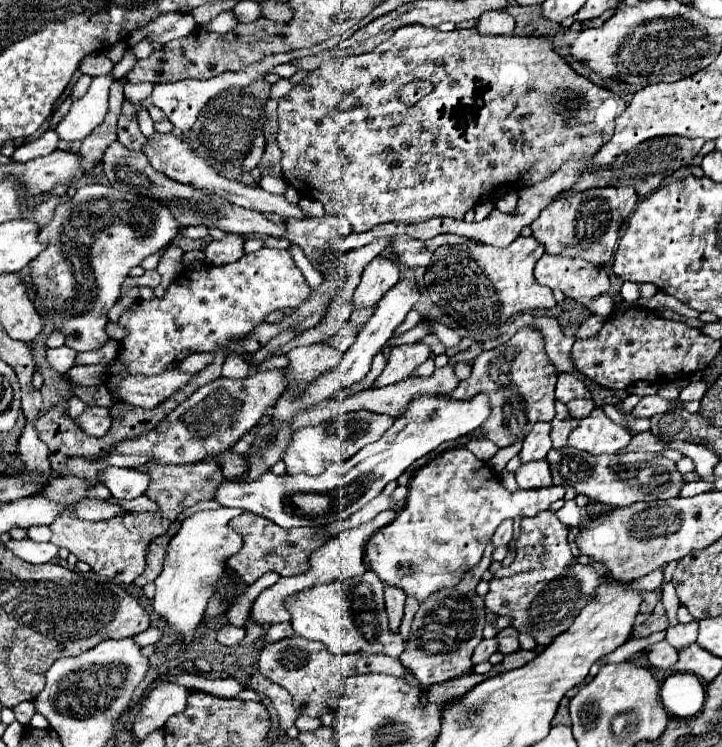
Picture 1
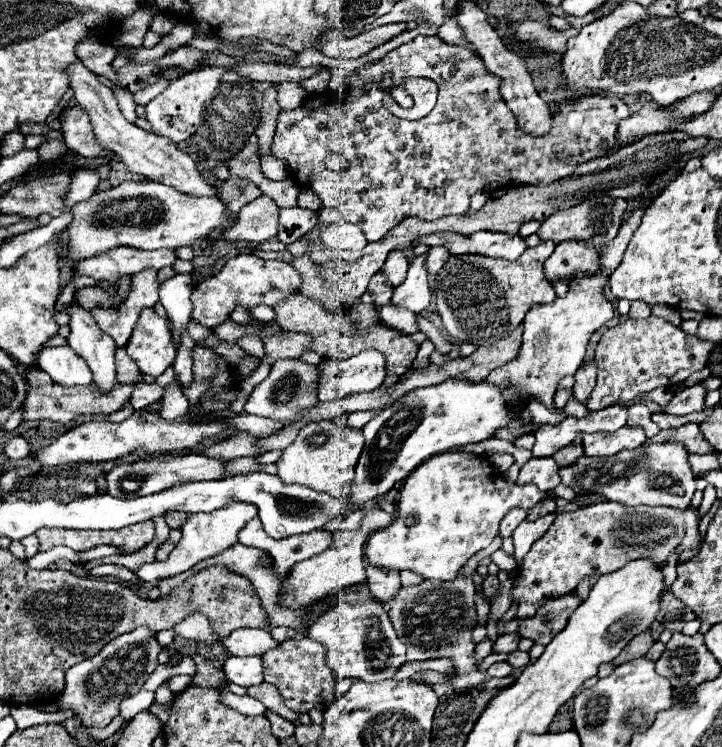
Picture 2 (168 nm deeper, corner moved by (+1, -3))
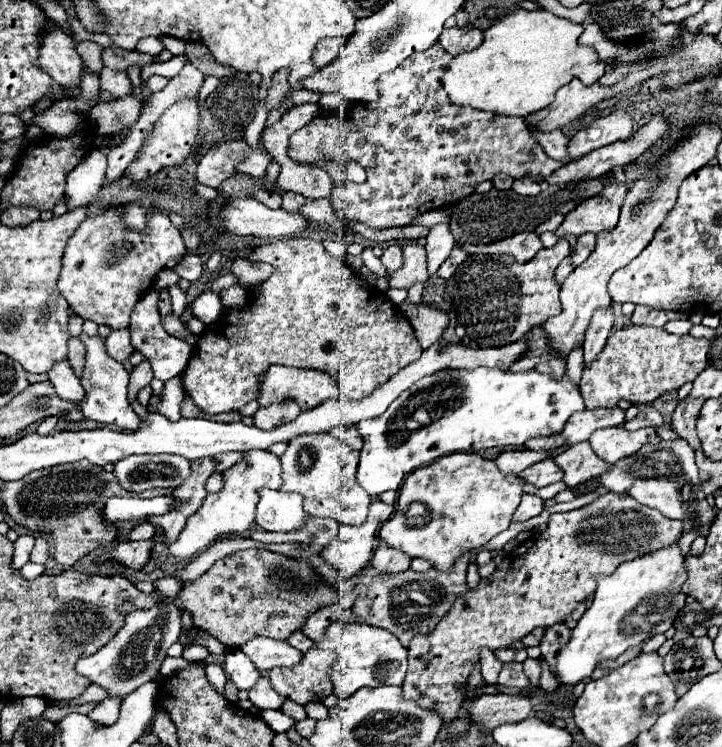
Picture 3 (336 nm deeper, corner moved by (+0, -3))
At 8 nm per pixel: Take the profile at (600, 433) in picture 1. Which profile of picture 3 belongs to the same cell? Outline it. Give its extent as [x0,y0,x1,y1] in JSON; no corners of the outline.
[589,426,659,464]

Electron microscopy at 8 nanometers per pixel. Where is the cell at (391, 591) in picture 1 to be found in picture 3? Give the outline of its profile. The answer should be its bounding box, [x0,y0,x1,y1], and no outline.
[373,542,411,574]

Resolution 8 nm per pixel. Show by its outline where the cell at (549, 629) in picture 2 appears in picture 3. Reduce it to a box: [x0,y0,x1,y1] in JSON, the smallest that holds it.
[541,622,569,664]

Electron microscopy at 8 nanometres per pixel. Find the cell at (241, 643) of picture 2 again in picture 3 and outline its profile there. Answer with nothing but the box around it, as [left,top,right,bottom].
[239,636,301,672]

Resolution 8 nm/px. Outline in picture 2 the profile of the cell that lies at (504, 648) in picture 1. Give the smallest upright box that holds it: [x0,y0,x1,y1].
[508,650,530,668]

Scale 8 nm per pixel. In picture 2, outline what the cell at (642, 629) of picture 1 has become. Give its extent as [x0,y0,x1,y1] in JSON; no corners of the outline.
[612,630,654,666]

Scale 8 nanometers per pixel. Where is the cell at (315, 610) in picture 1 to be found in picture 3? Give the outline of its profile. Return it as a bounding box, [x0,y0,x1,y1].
[325,622,407,700]

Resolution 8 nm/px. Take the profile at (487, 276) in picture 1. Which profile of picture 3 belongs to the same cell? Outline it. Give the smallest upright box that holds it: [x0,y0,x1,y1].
[447,238,569,346]

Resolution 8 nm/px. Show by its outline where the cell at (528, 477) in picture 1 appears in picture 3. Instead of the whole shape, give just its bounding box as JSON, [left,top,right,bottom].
[519,458,563,488]

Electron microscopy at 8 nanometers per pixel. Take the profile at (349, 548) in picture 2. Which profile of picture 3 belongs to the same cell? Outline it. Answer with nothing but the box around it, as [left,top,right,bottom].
[321,500,393,578]

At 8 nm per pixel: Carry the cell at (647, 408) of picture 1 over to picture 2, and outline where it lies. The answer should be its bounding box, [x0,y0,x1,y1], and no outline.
[662,382,706,416]

